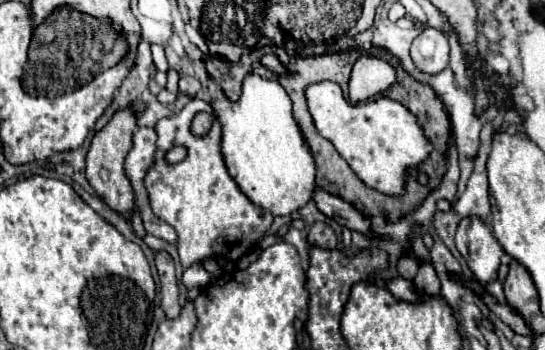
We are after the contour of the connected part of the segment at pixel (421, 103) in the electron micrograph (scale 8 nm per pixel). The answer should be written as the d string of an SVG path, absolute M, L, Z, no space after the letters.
M384 58L384 60L396 70L396 80L398 80L394 86L390 86L388 98L398 100L408 110L412 110L418 116L418 122L426 126L426 134L440 136L442 148L446 148L450 136L450 120L436 92L430 86L420 84L412 76L408 76L396 58Z

